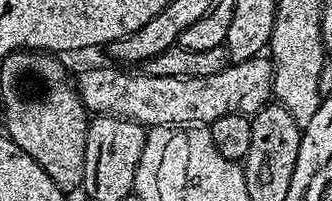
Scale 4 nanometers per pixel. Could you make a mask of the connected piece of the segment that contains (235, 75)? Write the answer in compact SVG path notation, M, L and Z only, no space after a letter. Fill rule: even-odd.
M262 54L239 64L232 62L220 74L208 74L208 78L137 76L134 70L109 67L90 68L76 76L76 87L87 113L118 116L150 128L159 128L161 124L209 126L225 115L250 118L268 104L274 90L274 66Z

